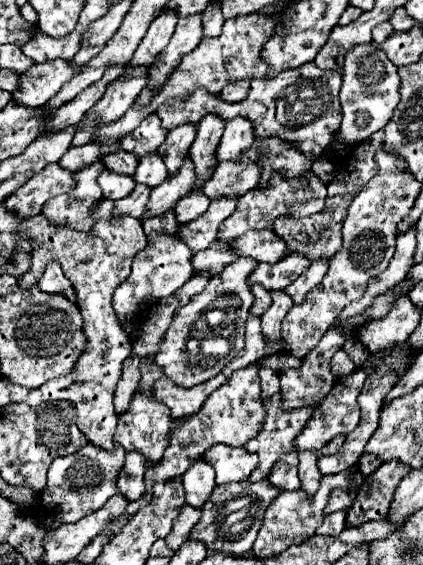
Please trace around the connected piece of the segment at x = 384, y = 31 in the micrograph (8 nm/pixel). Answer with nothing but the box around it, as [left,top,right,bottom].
[372,21,392,43]

